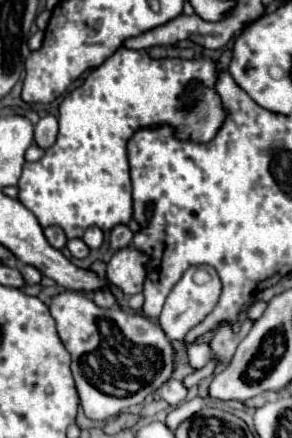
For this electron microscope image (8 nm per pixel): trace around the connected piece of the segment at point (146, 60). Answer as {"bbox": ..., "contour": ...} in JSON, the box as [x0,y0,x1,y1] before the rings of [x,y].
{"bbox":[18,47,226,239],"contour":[[[120,47],[120,49],[118,49],[114,55],[110,55],[100,67],[96,67],[96,69],[86,77],[86,81],[84,81],[78,89],[74,89],[72,93],[68,93],[68,95],[62,99],[62,103],[60,103],[60,107],[58,107],[58,113],[60,113],[60,115],[58,115],[58,125],[60,125],[58,139],[56,139],[56,143],[54,143],[50,149],[46,149],[46,153],[44,153],[44,157],[42,157],[40,161],[36,161],[36,163],[26,163],[26,165],[22,167],[22,175],[20,175],[20,181],[18,181],[18,201],[20,201],[24,207],[28,207],[28,209],[36,215],[36,219],[38,219],[38,223],[40,223],[42,227],[58,225],[58,227],[64,229],[64,233],[66,233],[68,239],[82,237],[84,231],[86,231],[88,227],[92,227],[92,225],[100,227],[102,231],[108,231],[108,229],[112,229],[112,227],[116,227],[116,225],[120,225],[120,223],[126,225],[126,223],[132,219],[132,185],[130,185],[128,157],[126,157],[126,143],[128,143],[128,139],[130,139],[138,129],[152,127],[152,125],[154,125],[154,127],[168,125],[168,127],[174,129],[174,135],[176,135],[178,139],[182,139],[182,141],[208,143],[210,139],[216,137],[216,133],[222,129],[224,119],[226,119],[226,109],[224,109],[224,105],[222,105],[220,95],[216,93],[216,81],[218,81],[218,65],[216,65],[216,61],[212,61],[210,57],[190,59],[190,61],[188,61],[188,59],[152,59],[144,49],[136,51],[136,49]]]}

